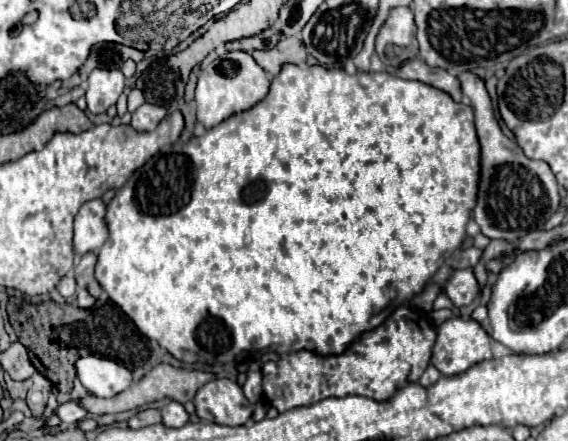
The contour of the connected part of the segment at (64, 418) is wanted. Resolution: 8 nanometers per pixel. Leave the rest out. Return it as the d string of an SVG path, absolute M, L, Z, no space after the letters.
M68 401L64 405L58 407L58 417L62 423L68 423L68 425L76 425L78 421L82 421L88 413L76 403L76 401Z

